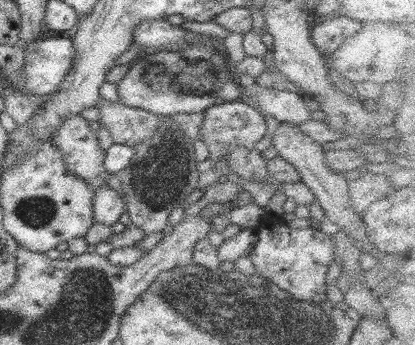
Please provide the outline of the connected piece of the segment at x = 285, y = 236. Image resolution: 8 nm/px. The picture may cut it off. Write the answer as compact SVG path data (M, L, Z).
M266 214L255 229L257 243L249 257L256 273L285 291L287 297L319 304L327 301L325 274L335 255L334 236L324 234L318 226L293 229L275 214Z

